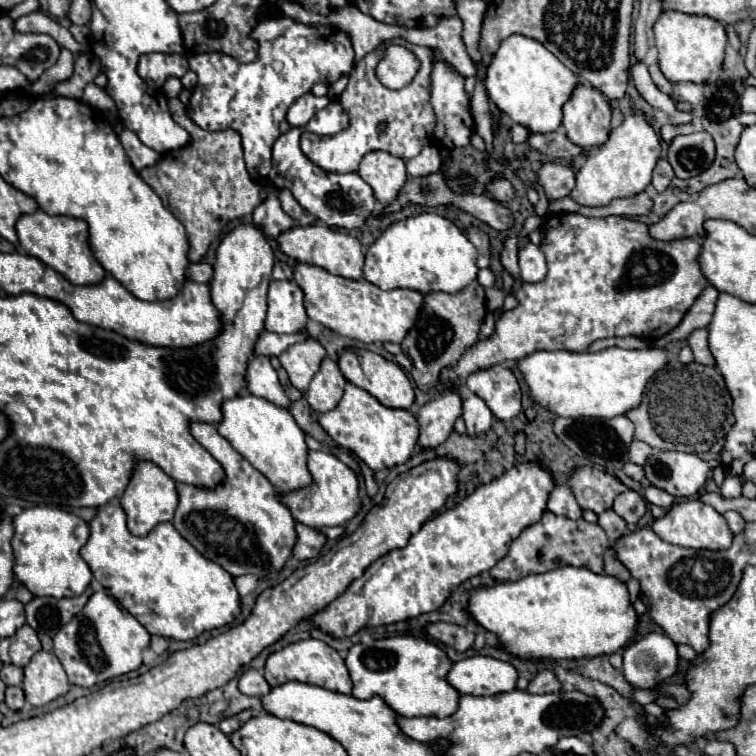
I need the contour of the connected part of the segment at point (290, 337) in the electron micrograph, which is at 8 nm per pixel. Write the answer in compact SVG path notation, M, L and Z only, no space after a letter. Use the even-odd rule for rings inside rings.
M262 332L254 352L262 354L262 356L280 356L280 352L284 352L288 346L292 346L294 342L304 340L304 334L272 334L272 332Z

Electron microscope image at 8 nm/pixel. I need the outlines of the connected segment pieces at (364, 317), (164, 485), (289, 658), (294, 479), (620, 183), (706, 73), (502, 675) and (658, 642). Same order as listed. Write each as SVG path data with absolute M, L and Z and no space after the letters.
M298 264L294 268L294 280L304 292L304 306L308 318L320 322L322 326L360 340L360 342L394 342L400 344L408 334L410 326L414 326L414 318L422 308L422 292L416 290L380 290L368 280L348 280L342 276L334 276L324 268Z
M138 462L126 492L120 498L120 506L128 516L128 530L134 536L146 536L160 522L170 522L174 518L178 506L176 482L168 474L164 474L164 470L158 468L154 462Z
M314 638L290 644L290 646L282 648L280 652L270 654L270 658L266 660L266 666L264 666L264 678L272 688L296 680L296 682L314 684L314 686L320 686L320 688L326 688L332 692L352 694L352 680L350 680L348 668L344 664L344 660L340 658L340 654L334 648L330 648L328 644L324 644L322 640L314 640Z
M250 392L226 400L222 404L224 420L218 424L218 432L238 450L256 470L260 470L276 490L288 494L312 484L308 470L308 446L302 428L296 424L286 408L278 408L272 402L258 398Z
M634 112L612 130L606 144L598 146L598 152L586 158L586 164L576 174L576 188L570 192L572 200L580 206L608 206L614 198L630 198L650 184L652 170L660 158L660 136L648 124L642 112Z
M662 12L654 24L658 62L662 74L672 82L704 84L714 70L722 66L726 50L726 30L718 20L708 16L688 16L682 12Z
M470 656L456 662L448 672L448 682L460 694L500 694L516 688L518 672L510 662L490 656Z
M646 634L642 640L632 642L624 650L622 674L632 688L654 688L662 680L674 676L678 670L676 644L666 634Z

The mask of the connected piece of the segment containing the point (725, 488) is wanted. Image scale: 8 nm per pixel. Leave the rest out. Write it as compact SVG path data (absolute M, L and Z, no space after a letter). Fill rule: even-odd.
M726 474L726 480L724 480L722 488L720 488L720 494L722 494L724 498L738 498L738 496L742 494L742 484L738 482L736 476Z

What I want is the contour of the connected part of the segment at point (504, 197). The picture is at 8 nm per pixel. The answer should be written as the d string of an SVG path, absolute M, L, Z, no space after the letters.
M496 178L486 186L486 192L490 198L496 198L498 202L510 202L514 198L514 186L506 178Z

